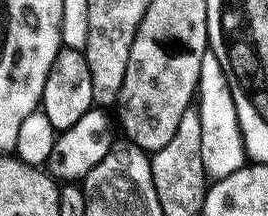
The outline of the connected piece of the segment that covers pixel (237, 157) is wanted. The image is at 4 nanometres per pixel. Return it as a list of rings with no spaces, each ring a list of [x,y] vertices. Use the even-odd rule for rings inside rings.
[[[208,49],[201,61],[201,77],[199,78],[199,90],[197,92],[197,106],[201,117],[201,161],[203,170],[212,180],[229,177],[229,173],[237,173],[249,159],[247,150],[243,148],[243,134],[239,128],[239,118],[235,102],[231,96],[231,90],[227,84],[225,73],[221,69],[221,61]]]

